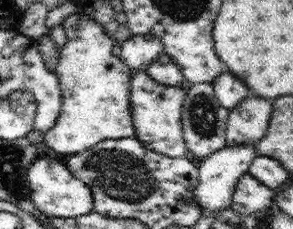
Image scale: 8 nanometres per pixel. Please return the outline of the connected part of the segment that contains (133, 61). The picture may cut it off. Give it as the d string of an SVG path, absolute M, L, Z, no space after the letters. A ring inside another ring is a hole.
M150 34L131 35L120 44L122 53L119 56L132 70L148 68L148 65L163 53L160 38Z

